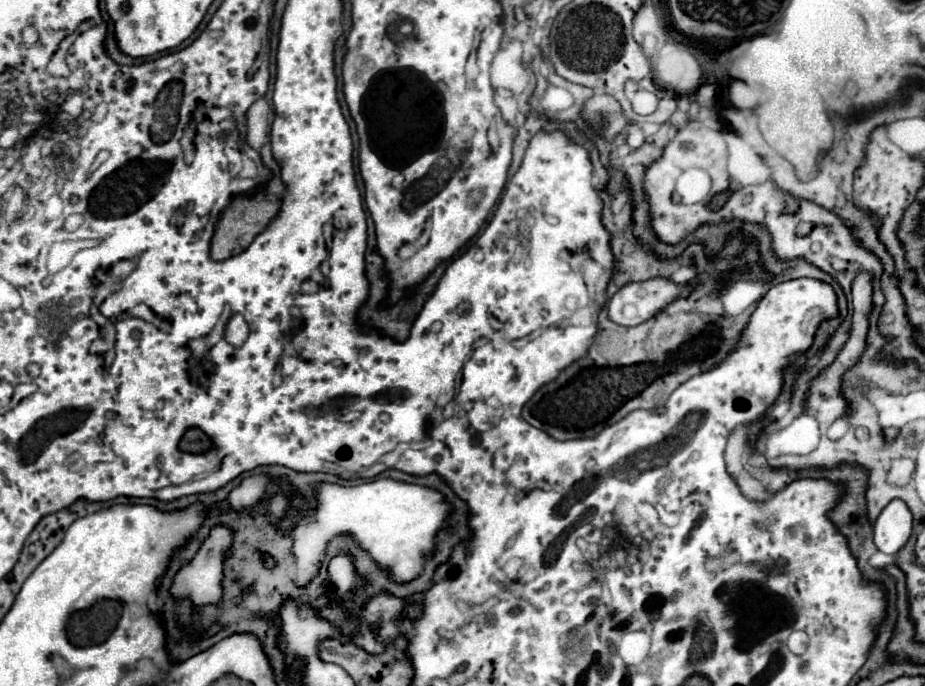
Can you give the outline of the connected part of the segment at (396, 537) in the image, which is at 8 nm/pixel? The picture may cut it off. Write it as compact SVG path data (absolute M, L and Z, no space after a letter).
M388 478L366 482L360 486L322 484L318 510L302 516L294 528L294 554L298 586L304 586L320 568L320 560L328 542L336 534L352 534L380 566L388 566L398 582L414 580L424 566L424 556L434 550L434 536L444 526L450 506L436 490L404 484Z

